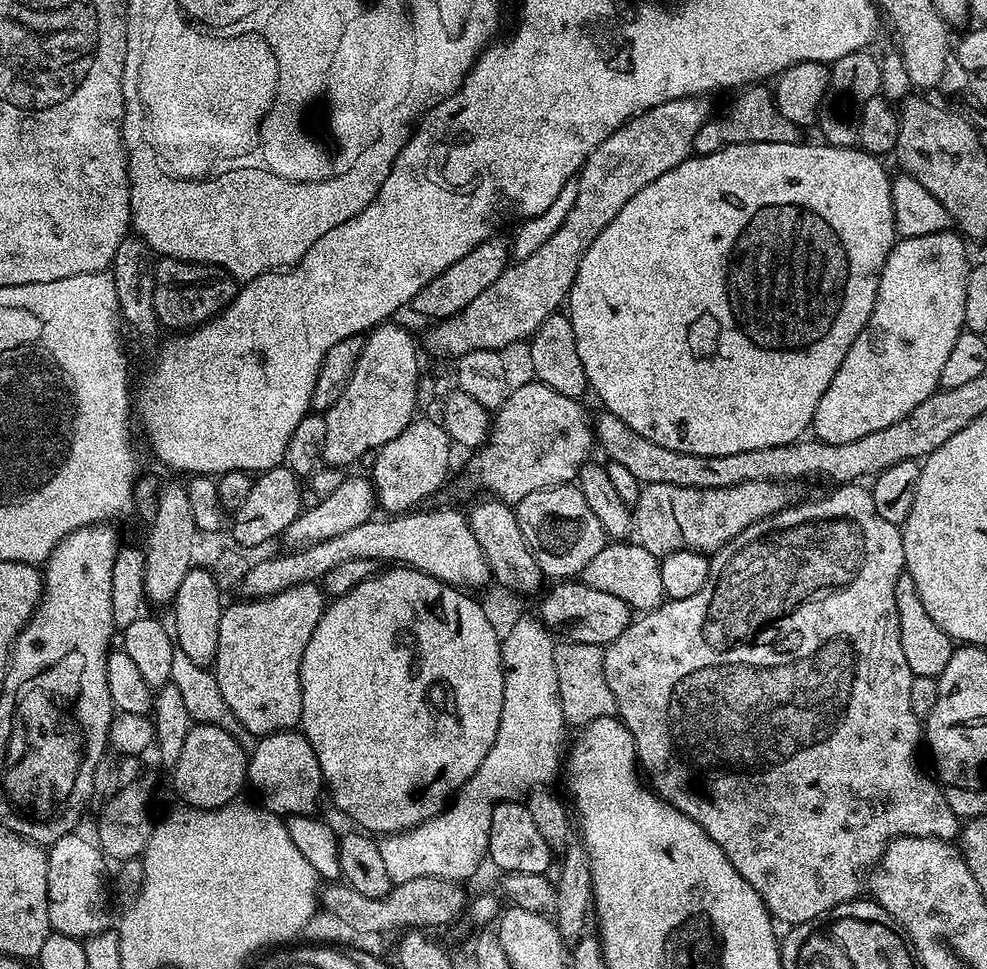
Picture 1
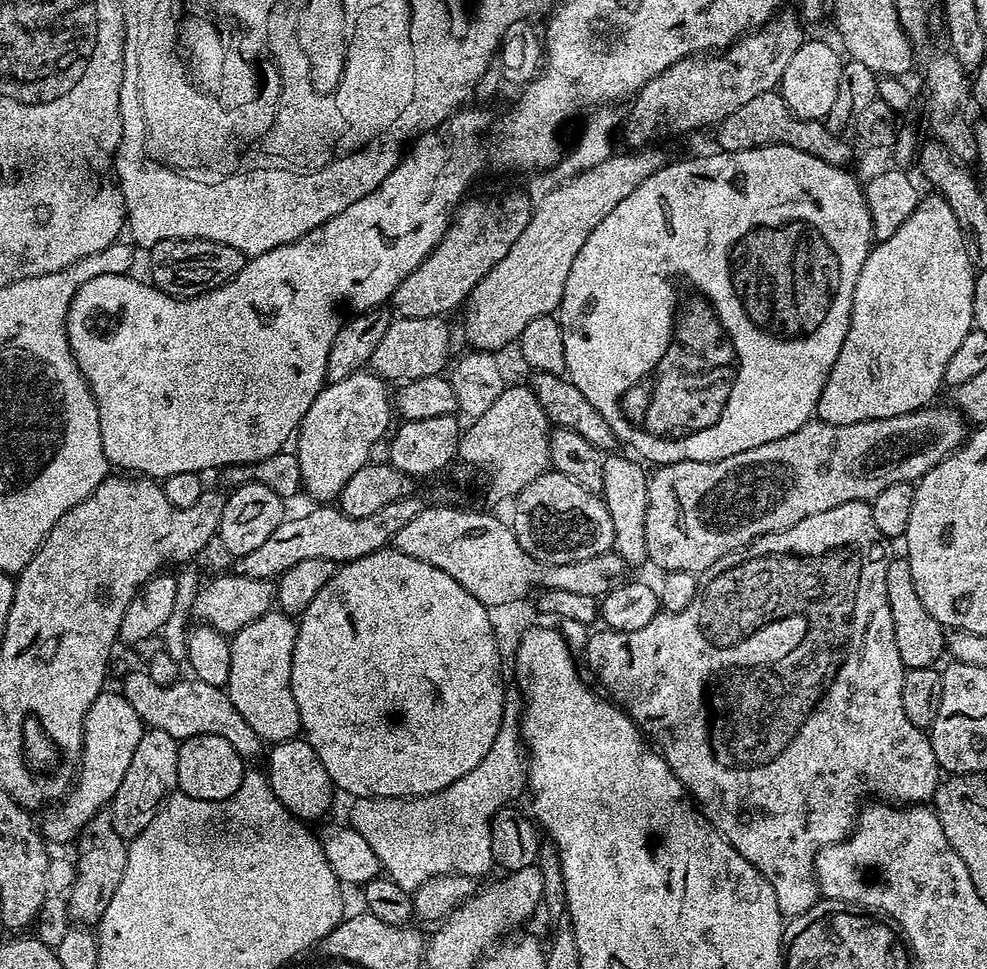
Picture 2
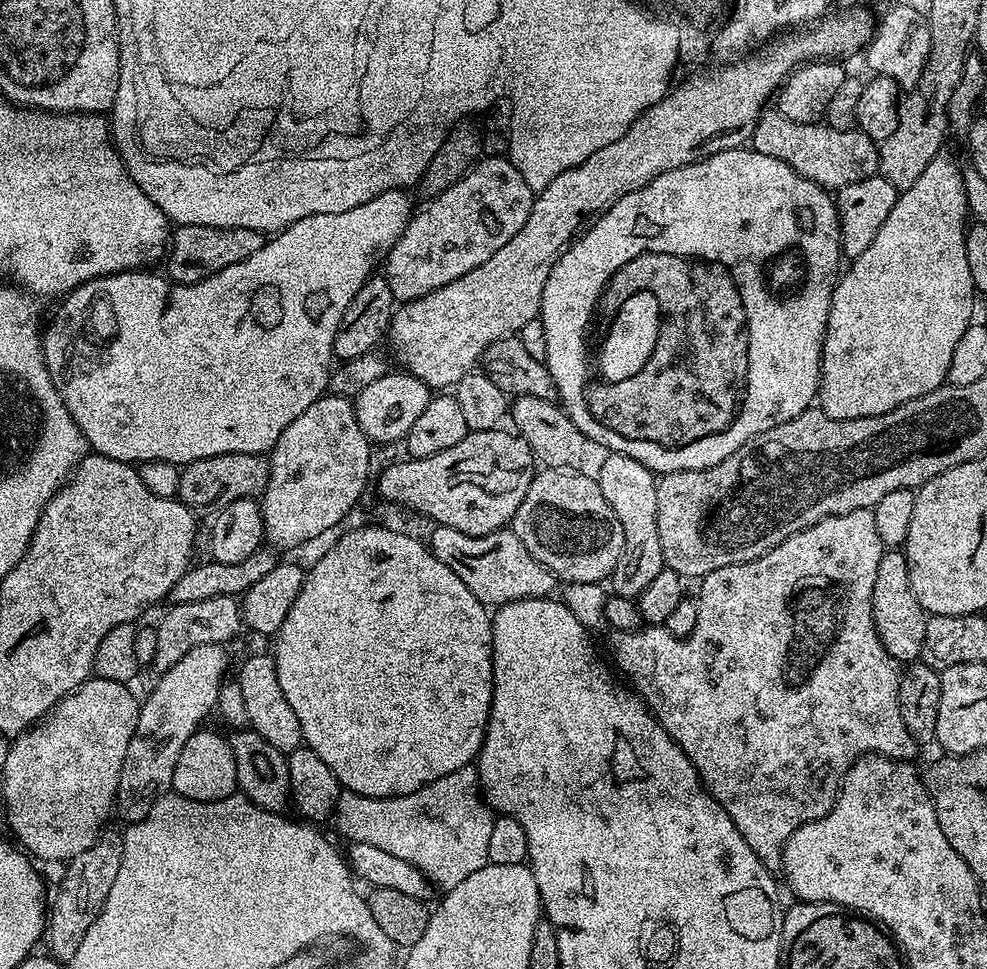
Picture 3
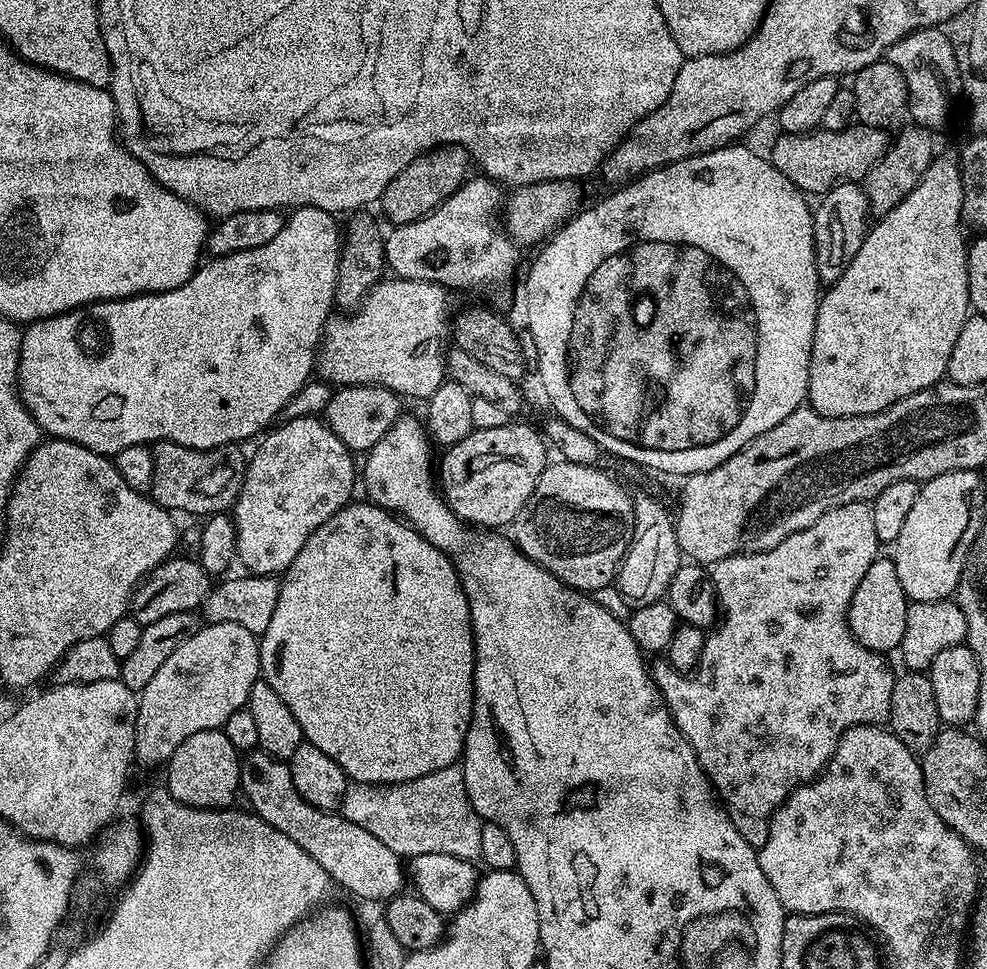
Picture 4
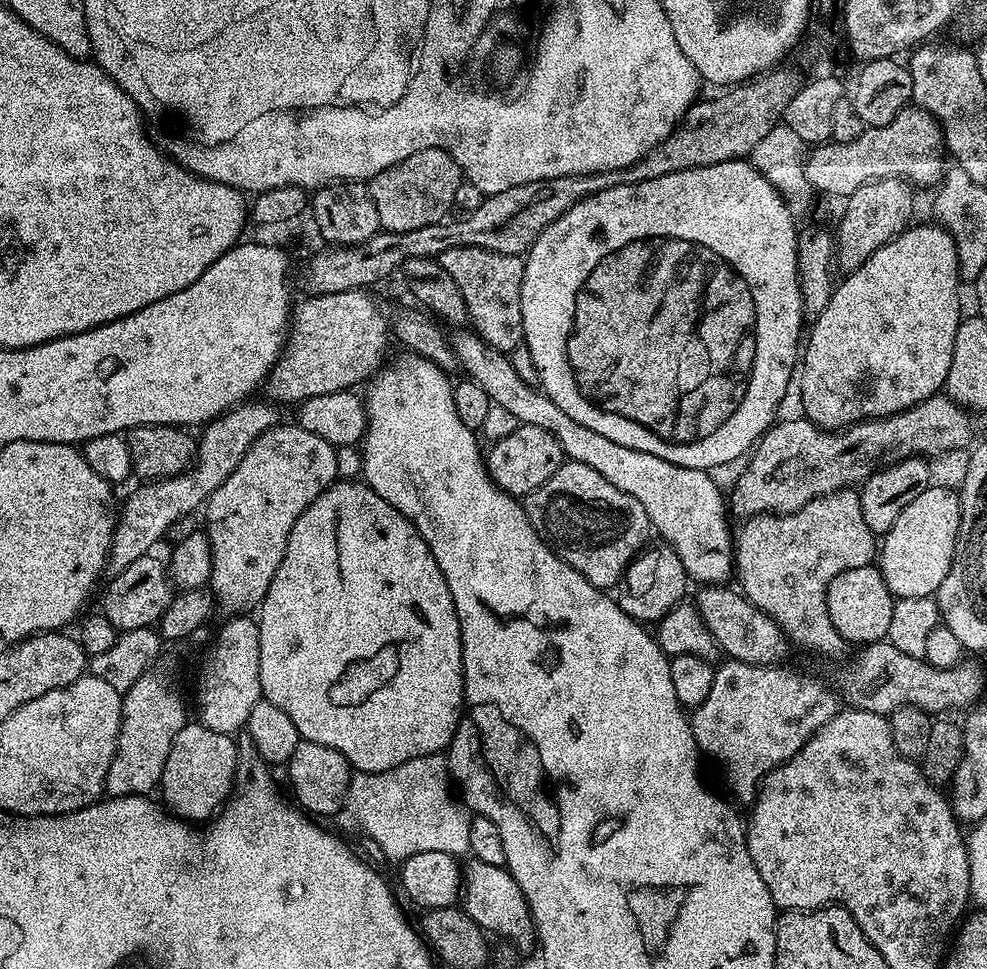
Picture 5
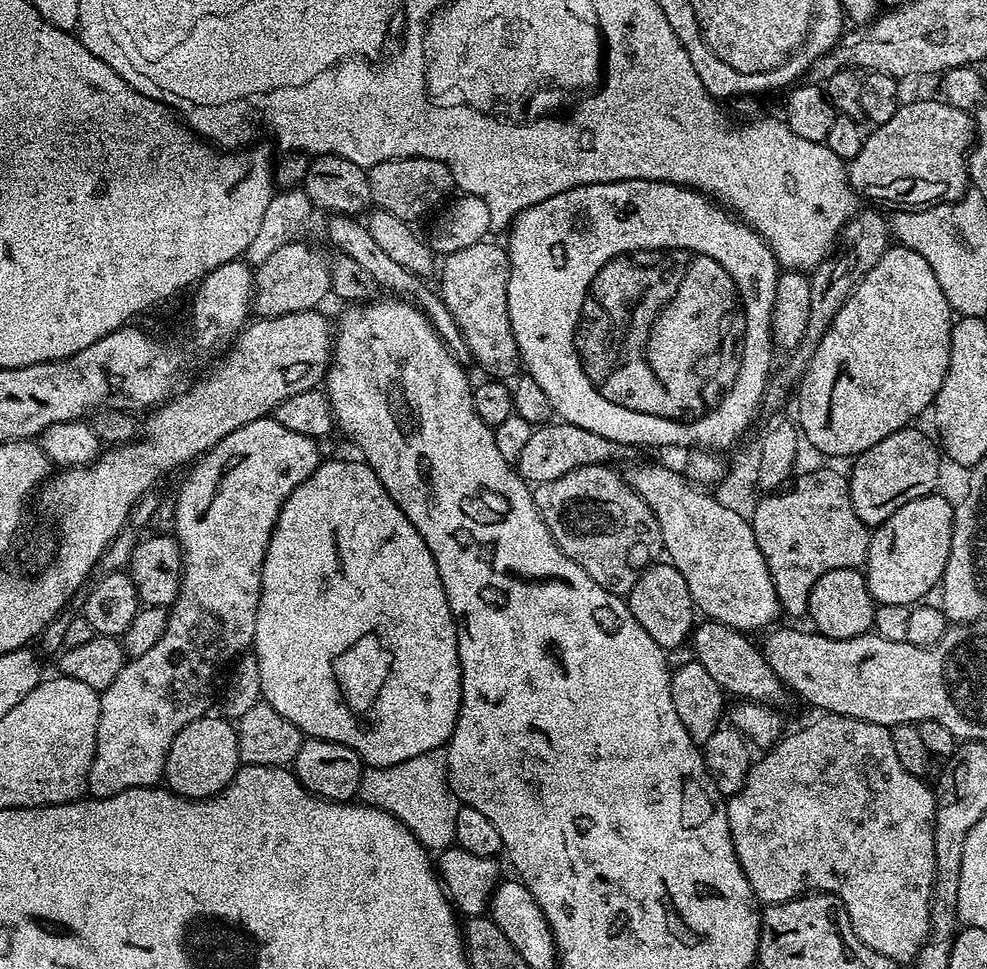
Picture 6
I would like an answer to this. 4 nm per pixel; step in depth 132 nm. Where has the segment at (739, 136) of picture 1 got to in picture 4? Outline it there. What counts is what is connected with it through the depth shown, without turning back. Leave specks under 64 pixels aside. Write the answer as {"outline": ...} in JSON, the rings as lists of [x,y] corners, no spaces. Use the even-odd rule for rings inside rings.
{"outline":[[[857,123],[851,128],[837,132],[817,130],[814,132],[784,132],[772,144],[770,159],[794,186],[805,194],[823,194],[836,184],[860,182],[888,151],[889,133],[883,128],[872,128]]]}

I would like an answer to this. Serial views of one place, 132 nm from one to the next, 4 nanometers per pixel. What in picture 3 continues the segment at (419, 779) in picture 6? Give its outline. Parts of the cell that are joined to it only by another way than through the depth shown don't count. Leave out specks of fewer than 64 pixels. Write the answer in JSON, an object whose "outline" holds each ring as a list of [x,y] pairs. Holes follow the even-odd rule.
{"outline":[[[475,767],[459,768],[405,796],[374,798],[341,791],[334,825],[352,844],[378,846],[427,874],[437,889],[447,890],[488,863],[494,813],[484,799]]]}

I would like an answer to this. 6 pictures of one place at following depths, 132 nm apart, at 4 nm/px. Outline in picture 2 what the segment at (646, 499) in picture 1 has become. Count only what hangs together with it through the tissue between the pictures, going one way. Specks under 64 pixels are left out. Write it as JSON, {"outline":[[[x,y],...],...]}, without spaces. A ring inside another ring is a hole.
{"outline":[[[929,406],[919,408],[910,414],[898,414],[894,418],[878,418],[866,422],[854,422],[850,426],[834,426],[827,424],[825,420],[813,418],[807,420],[794,434],[786,434],[786,438],[778,438],[774,442],[762,442],[762,446],[754,446],[754,450],[742,450],[742,454],[730,454],[730,458],[722,458],[714,462],[694,462],[683,460],[673,464],[661,464],[648,477],[648,505],[646,506],[646,550],[648,560],[656,563],[664,572],[694,572],[702,574],[714,562],[722,559],[727,552],[736,552],[744,548],[750,542],[754,542],[759,536],[765,536],[771,532],[790,530],[790,526],[798,526],[802,518],[810,518],[810,514],[822,514],[822,510],[830,510],[834,506],[842,506],[846,502],[858,502],[863,500],[870,502],[882,490],[894,486],[894,482],[906,482],[912,484],[920,480],[938,462],[942,462],[949,454],[956,451],[970,435],[970,424],[963,412],[955,406],[948,408],[936,408]]]}

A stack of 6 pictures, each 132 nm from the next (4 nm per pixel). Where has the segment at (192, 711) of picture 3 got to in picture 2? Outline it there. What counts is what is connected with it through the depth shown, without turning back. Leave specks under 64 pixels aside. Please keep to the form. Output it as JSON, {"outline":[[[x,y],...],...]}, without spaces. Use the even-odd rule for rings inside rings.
{"outline":[[[148,728],[134,749],[134,758],[130,758],[130,770],[126,770],[126,778],[122,778],[122,786],[118,786],[118,794],[114,794],[110,805],[118,835],[129,841],[142,834],[142,830],[154,822],[154,814],[164,799],[177,791],[177,782],[178,741],[166,734],[166,730]]]}

